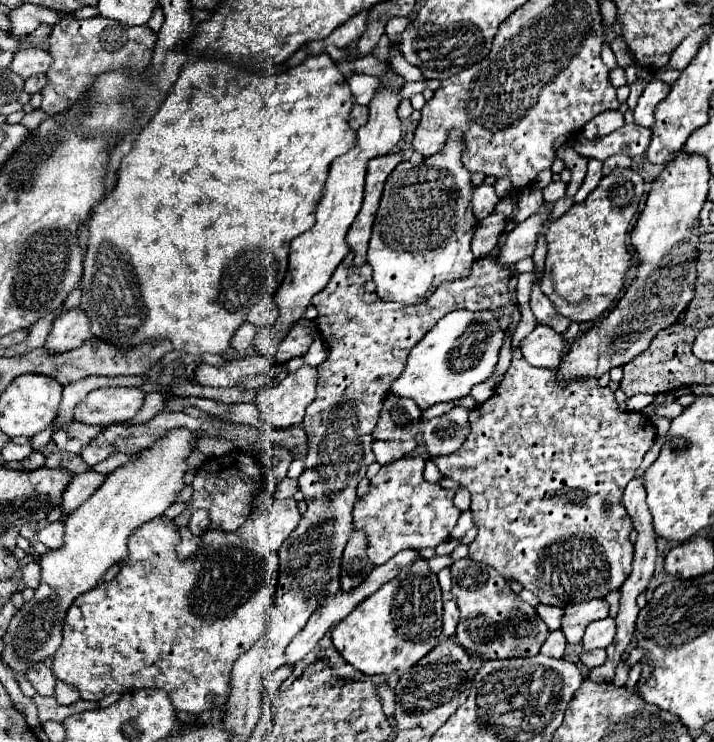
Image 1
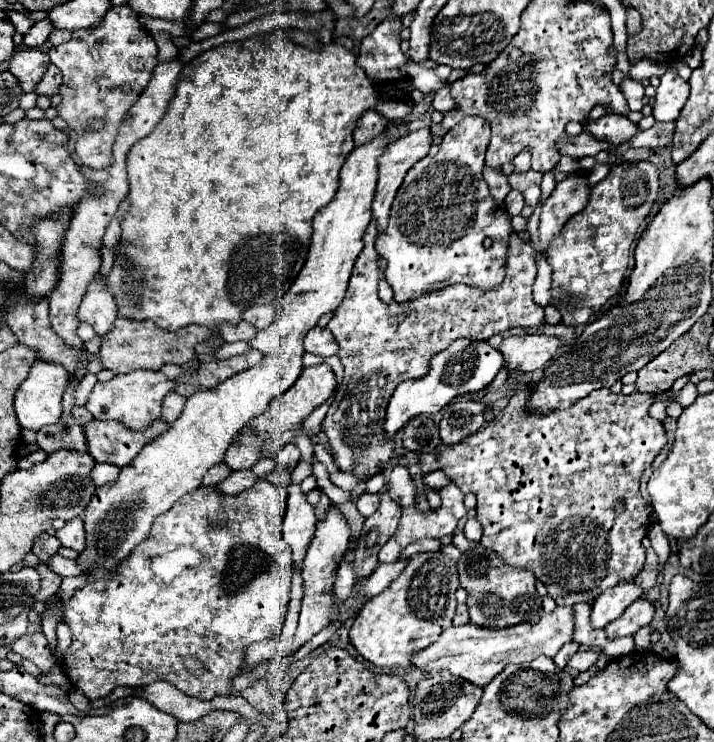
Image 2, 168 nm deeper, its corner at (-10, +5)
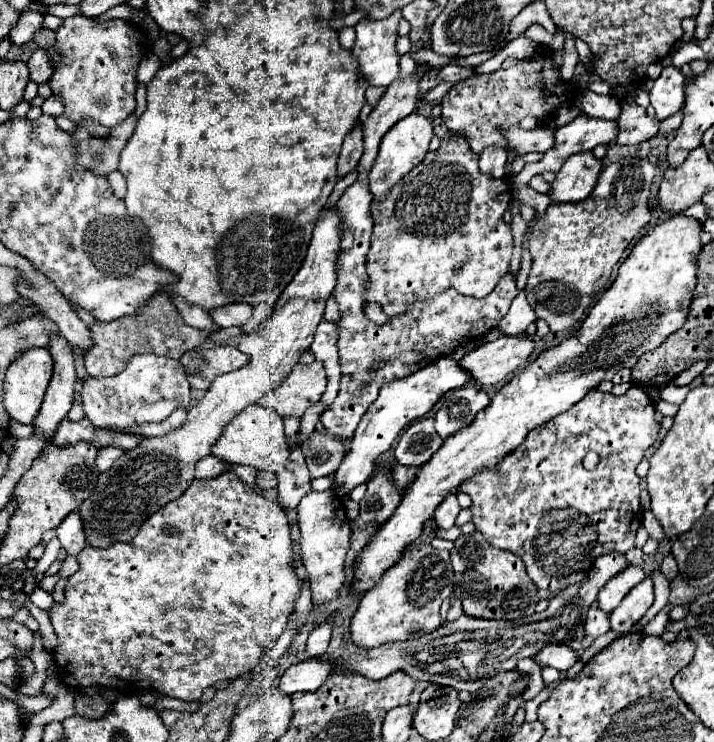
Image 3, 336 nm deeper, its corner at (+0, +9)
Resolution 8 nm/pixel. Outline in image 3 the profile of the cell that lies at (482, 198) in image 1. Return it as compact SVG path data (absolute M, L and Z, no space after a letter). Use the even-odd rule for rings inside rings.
M490 146L480 154L480 170L494 178L504 178L508 150L504 146Z

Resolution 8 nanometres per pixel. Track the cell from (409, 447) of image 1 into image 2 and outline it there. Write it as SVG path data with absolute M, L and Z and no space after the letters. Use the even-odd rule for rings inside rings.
M528 384L514 392L508 406L488 428L454 446L440 444L436 460L462 492L476 494L476 520L484 528L480 540L484 548L496 552L512 568L534 572L558 606L592 602L622 580L634 580L644 566L642 538L650 518L646 518L646 502L640 496L640 476L664 448L666 432L662 422L648 414L648 406L654 402L652 396L638 390L626 396L600 388L566 410L540 414L526 410L532 388L534 384ZM616 498L626 502L620 514L612 510Z

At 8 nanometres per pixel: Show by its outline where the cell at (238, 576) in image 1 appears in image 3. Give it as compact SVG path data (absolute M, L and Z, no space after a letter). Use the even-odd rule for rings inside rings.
M228 470L210 480L194 480L180 498L168 502L156 514L152 514L130 542L116 542L108 548L86 546L78 554L80 570L66 582L64 604L54 604L50 608L50 620L58 636L58 646L54 650L58 676L74 690L82 690L86 686L106 686L126 696L134 696L140 692L162 692L170 698L194 702L200 700L204 688L214 686L220 680L234 680L240 674L252 670L268 648L268 636L276 640L284 632L286 620L292 614L296 598L300 596L302 582L292 570L292 546L288 528L290 526L286 514L278 504L270 502L262 494L256 494L232 470Z

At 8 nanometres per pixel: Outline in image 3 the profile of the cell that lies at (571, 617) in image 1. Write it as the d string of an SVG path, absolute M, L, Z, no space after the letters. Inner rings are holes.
M630 566L628 570L624 570L624 574L618 574L616 578L612 578L612 582L608 582L608 586L604 586L604 590L600 590L598 594L600 610L612 612L622 602L622 598L644 578L646 578L646 572L642 566Z

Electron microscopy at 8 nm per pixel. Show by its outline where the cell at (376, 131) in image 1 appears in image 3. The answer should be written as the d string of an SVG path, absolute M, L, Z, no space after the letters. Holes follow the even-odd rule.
M336 208L320 212L304 266L286 286L272 316L248 336L240 336L238 348L250 356L250 362L236 372L218 376L206 396L188 410L188 418L182 428L166 436L140 440L142 446L128 450L114 462L108 472L100 474L90 498L80 506L80 516L84 520L84 532L90 546L106 548L114 542L132 540L146 518L150 518L160 506L184 494L184 490L194 480L196 462L212 454L212 446L220 438L224 426L240 410L244 410L244 406L258 402L266 392L278 388L292 372L292 368L298 364L300 354L310 348L316 326L324 316L326 300L336 286L334 270L336 254L340 248L338 224L340 218L336 214Z

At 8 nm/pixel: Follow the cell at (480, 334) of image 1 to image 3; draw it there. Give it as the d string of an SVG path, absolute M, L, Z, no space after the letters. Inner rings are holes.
M440 358L432 364L428 364L426 368L420 368L416 374L410 374L408 378L402 378L398 382L388 382L382 386L378 400L368 408L368 412L364 414L350 450L344 458L344 462L340 464L340 470L334 476L334 488L338 492L340 498L348 498L350 492L358 486L358 484L366 484L370 474L374 472L376 466L376 458L380 454L384 454L386 450L390 450L392 442L396 440L396 436L400 434L400 430L412 422L416 422L418 418L422 418L424 414L428 414L434 404L450 390L460 388L464 384L472 382L472 378L468 378L466 370L460 370L460 366L456 366L456 360L450 358Z

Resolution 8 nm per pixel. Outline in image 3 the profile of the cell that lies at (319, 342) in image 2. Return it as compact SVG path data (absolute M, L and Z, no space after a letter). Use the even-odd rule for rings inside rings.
M322 320L316 328L309 348L310 352L314 354L314 358L320 360L324 364L324 368L328 370L328 386L326 386L326 392L324 392L320 404L332 404L338 394L338 382L340 382L339 350L336 346L338 338L336 324Z

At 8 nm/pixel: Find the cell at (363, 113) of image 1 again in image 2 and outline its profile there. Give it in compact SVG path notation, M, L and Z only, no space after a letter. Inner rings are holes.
M366 110L360 120L358 126L354 130L354 138L356 138L356 146L362 142L368 142L370 138L374 138L374 134L380 134L384 128L388 126L388 120L378 114L376 110Z

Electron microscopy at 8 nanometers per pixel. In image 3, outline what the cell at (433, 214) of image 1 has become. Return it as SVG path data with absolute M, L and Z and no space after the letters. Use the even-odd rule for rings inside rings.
M456 134L452 142L440 144L436 152L428 152L424 162L406 174L382 200L372 202L374 232L366 258L368 290L364 292L366 302L378 302L382 310L394 318L406 312L408 304L416 300L430 300L436 294L456 288L464 296L484 298L488 296L500 278L508 272L514 248L514 236L510 224L502 220L502 214L512 202L510 184L502 178L492 178L480 172L478 154L468 146L462 134ZM456 262L464 262L460 270L454 270Z

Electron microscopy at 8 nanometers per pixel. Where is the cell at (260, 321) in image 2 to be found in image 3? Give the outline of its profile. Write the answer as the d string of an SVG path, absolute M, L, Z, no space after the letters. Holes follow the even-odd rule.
M228 304L210 312L212 322L218 324L220 328L244 326L250 320L250 316L252 316L252 306L244 306L244 304Z

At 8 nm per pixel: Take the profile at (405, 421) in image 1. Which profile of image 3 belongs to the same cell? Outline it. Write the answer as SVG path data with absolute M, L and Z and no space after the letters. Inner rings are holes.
M422 418L400 434L394 456L402 466L422 466L442 444L444 440L434 430L434 418Z

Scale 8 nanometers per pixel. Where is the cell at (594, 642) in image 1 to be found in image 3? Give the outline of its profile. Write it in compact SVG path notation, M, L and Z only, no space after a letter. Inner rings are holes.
M646 578L636 588L632 588L628 598L624 598L624 602L620 602L620 606L610 614L612 630L628 634L652 604L654 604L654 586L652 578Z

